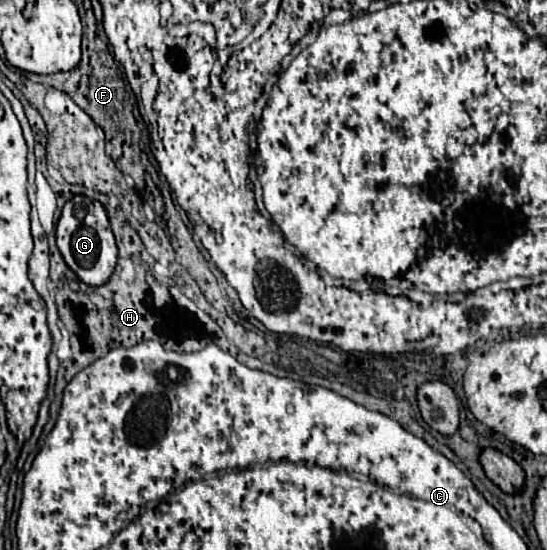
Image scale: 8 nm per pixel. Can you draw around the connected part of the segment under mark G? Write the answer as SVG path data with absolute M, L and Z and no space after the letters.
M77 195L73 201L65 203L61 219L57 223L57 247L69 269L75 271L77 277L91 287L105 285L117 265L117 245L107 213L99 201L83 195Z

